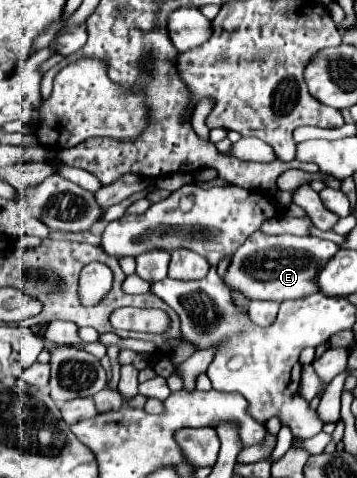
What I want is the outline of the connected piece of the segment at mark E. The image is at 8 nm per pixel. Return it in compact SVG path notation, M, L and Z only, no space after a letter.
M255 231L247 241L233 253L231 263L225 271L225 285L231 291L243 293L249 301L285 301L301 299L317 293L317 273L323 265L339 251L339 245L319 237L295 237L295 235L265 235Z

